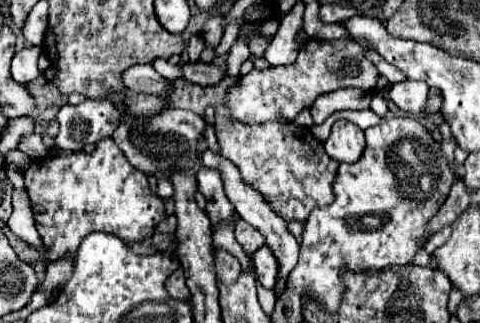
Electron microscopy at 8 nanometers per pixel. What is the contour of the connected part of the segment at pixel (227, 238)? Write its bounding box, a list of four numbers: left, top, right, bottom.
[213,221,253,272]

